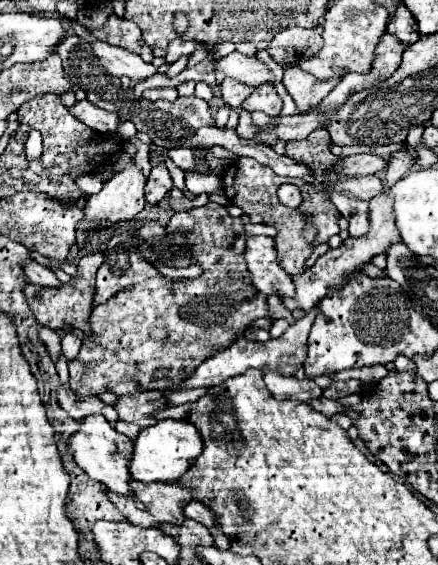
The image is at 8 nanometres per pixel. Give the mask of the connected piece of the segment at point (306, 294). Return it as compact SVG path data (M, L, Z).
M380 194L370 202L370 232L366 236L362 236L362 238L344 240L340 248L328 250L324 256L320 256L312 268L306 268L300 274L292 276L292 282L296 286L296 294L292 298L280 296L284 306L290 312L308 312L308 310L312 310L328 294L328 290L340 290L348 282L348 278L352 274L362 272L364 264L372 262L374 256L384 254L396 242L400 242L400 234L398 234L398 228L394 224L392 202L384 194Z

